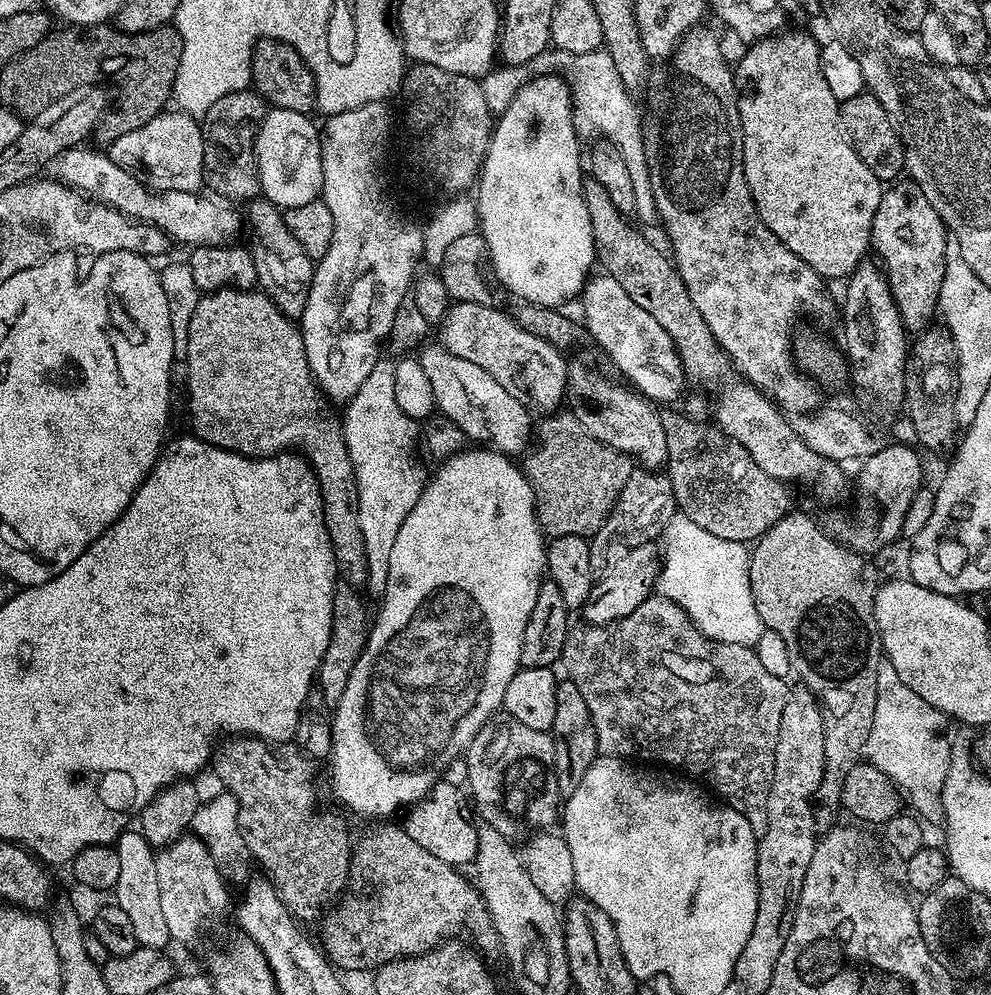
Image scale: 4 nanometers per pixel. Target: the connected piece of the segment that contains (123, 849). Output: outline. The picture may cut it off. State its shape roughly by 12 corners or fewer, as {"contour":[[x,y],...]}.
{"contour":[[139,830],[114,841],[114,902],[142,948],[173,943],[156,852]]}

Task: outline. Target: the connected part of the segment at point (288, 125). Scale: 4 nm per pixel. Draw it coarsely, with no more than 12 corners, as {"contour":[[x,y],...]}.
{"contour":[[272,108],[256,128],[263,199],[321,199],[321,129]]}

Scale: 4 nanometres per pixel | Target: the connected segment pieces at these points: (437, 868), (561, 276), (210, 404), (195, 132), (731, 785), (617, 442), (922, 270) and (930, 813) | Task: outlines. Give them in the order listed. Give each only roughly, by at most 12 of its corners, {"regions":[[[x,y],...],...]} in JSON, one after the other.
{"regions":[[[399,823],[350,864],[377,884],[323,917],[337,969],[375,973],[469,932],[497,943],[480,889]],[[573,93],[498,116],[474,199],[496,279],[547,308],[597,263]],[[259,290],[194,306],[191,431],[303,453],[339,579],[368,583],[358,478],[297,321]],[[160,112],[106,151],[161,192],[205,187],[204,129]],[[659,594],[573,627],[599,755],[766,834],[789,681]],[[584,364],[568,369],[571,411],[637,465],[667,465],[657,405]],[[920,187],[880,193],[871,247],[905,329],[937,315],[950,236]],[[881,659],[863,757],[944,816],[948,718]]]}

